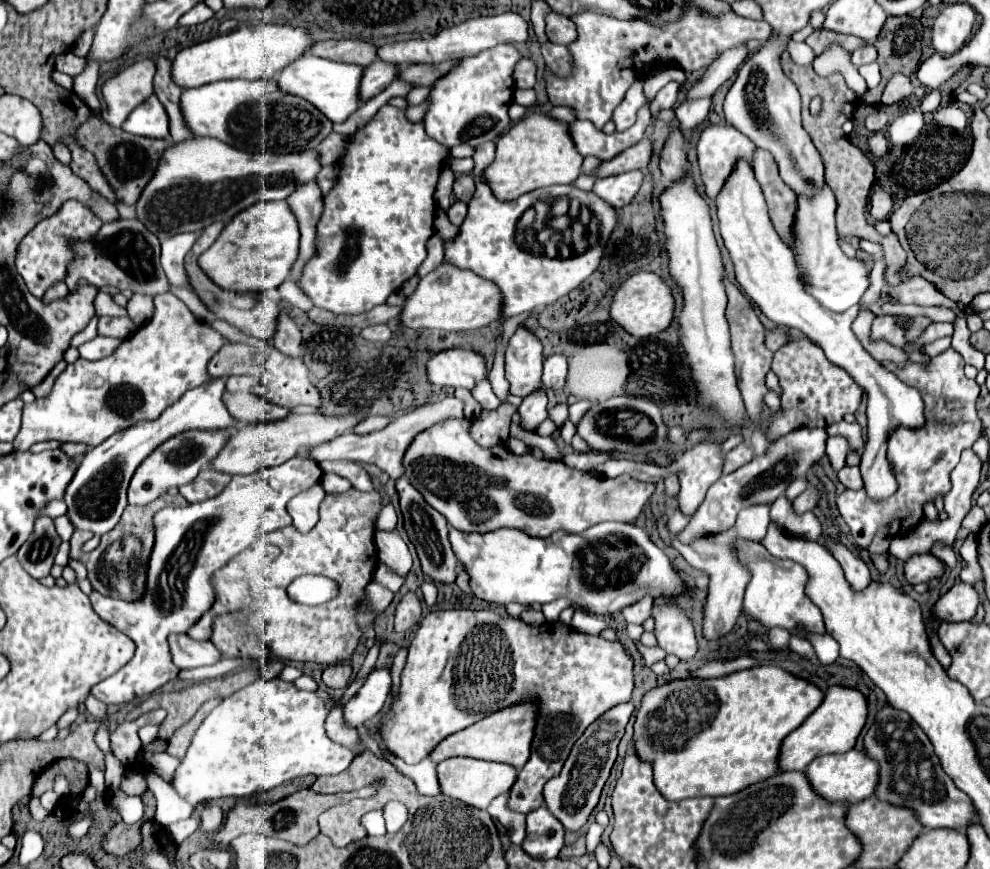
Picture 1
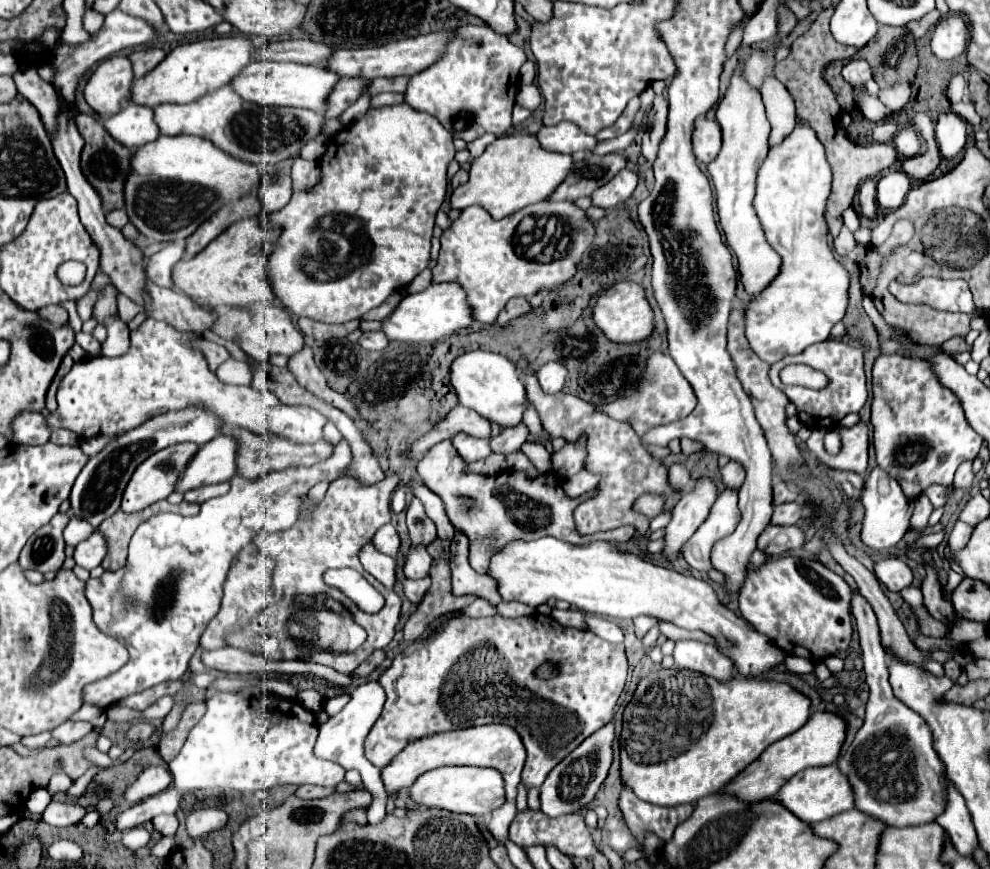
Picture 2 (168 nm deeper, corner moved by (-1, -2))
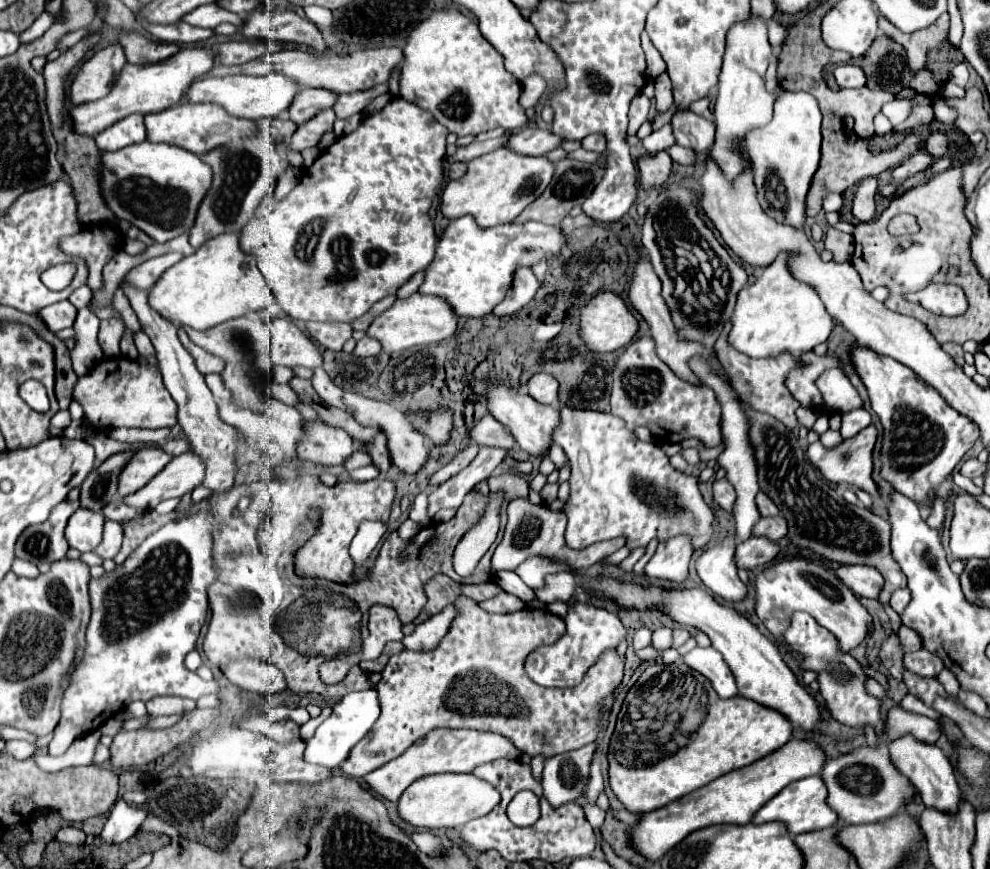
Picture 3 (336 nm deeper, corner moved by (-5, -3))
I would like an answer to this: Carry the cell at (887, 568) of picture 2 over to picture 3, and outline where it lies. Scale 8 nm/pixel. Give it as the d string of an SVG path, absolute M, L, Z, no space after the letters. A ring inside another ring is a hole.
M839 566L833 570L835 576L843 586L847 586L851 592L863 598L877 598L877 592L881 592L883 576L875 568L867 566Z

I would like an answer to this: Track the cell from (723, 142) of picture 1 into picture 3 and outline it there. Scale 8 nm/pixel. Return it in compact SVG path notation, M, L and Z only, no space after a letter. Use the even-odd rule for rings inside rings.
M679 110L673 114L671 122L673 136L679 146L691 148L695 152L707 152L713 146L715 124L711 120L705 120L703 116L697 116L691 110Z

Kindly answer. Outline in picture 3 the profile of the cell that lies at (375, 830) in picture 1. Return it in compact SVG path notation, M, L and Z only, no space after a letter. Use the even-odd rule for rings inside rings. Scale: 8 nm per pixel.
M361 690L361 692L349 692L345 694L335 706L329 718L325 718L319 728L315 730L313 738L305 742L305 756L303 760L309 764L319 764L325 768L339 768L345 756L349 756L349 750L369 732L369 728L379 718L379 700L375 690Z

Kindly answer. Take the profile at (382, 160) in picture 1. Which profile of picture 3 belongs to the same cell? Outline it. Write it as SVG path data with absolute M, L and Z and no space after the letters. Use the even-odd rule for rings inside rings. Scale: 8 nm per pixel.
M395 96L383 110L367 116L361 126L339 138L337 142L333 142L301 176L299 184L283 198L283 200L265 200L255 216L245 224L245 228L241 230L241 250L245 254L253 254L257 258L257 266L263 272L277 304L281 306L281 310L295 318L295 320L315 320L315 322L353 322L355 318L363 316L377 300L395 294L397 288L401 284L405 284L415 272L425 270L431 260L435 258L435 228L433 228L433 220L429 218L429 208L431 208L431 198L435 194L435 188L439 186L441 178L443 178L443 168L441 168L441 160L445 158L445 138L447 138L447 130L437 124L437 120L433 120L433 116L429 116L429 112L425 112L423 108L419 108L417 104L411 104L407 100L403 100L401 96Z

